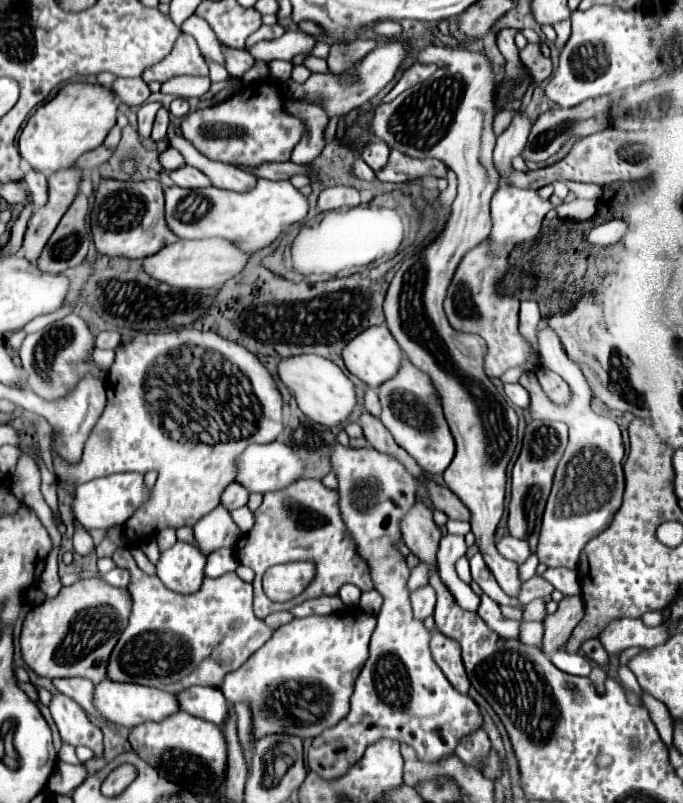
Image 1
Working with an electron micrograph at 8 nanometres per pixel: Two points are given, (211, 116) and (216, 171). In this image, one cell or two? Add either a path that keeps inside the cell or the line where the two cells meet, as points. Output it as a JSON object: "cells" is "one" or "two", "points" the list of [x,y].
{"cells":"two","points":[[182,136],[190,141],[206,157],[214,161],[231,163],[232,165],[248,169]]}

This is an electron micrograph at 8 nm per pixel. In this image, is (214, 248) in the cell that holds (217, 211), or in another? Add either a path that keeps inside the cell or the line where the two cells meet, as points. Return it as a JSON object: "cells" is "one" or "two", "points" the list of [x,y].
{"cells":"two","points":[[179,240],[200,240],[212,237],[219,237],[228,241],[233,241],[236,245],[240,246],[240,249],[246,250],[251,254]]}

